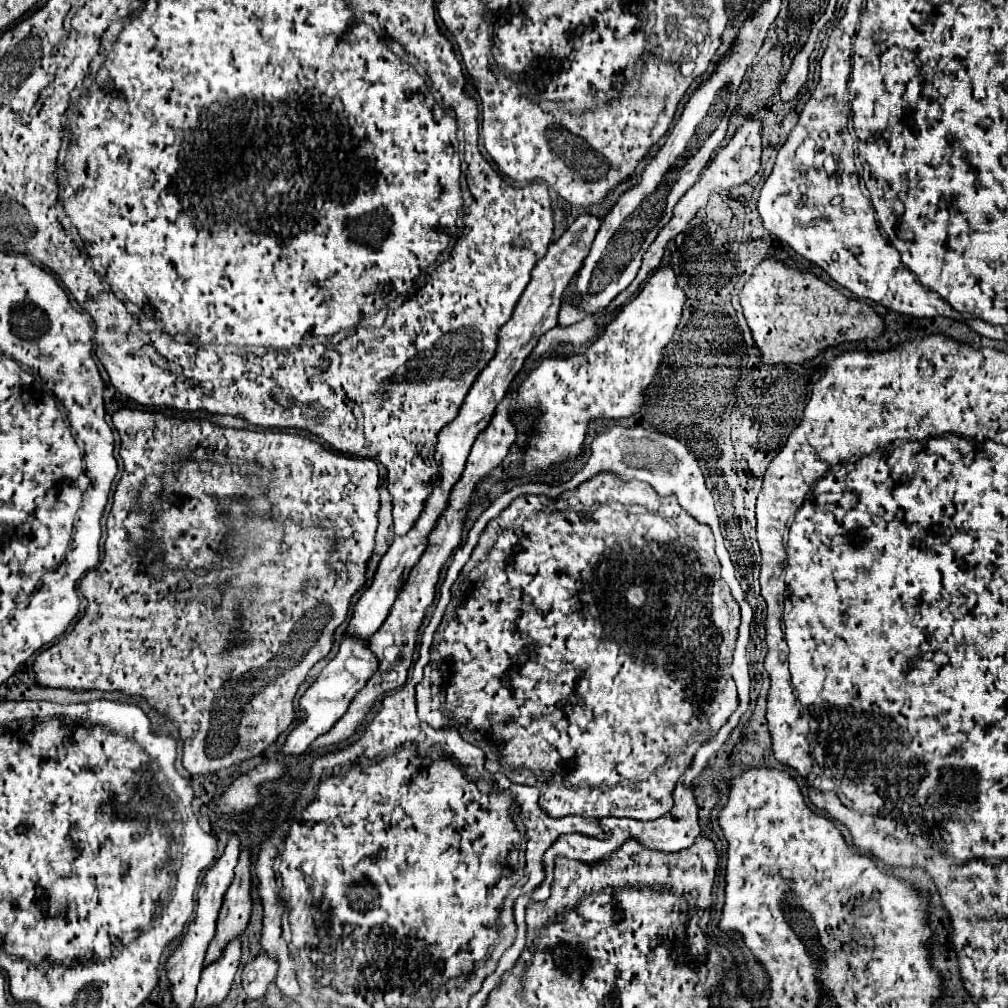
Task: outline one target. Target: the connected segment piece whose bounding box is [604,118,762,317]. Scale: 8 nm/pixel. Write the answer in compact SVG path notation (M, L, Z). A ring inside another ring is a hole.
M751 118L749 120L746 119L744 125L742 125L742 127L734 133L734 137L728 141L728 145L724 145L724 147L716 153L716 157L714 157L714 159L710 161L710 165L704 169L700 181L698 181L692 189L688 189L688 191L684 193L684 197L678 201L678 205L674 207L674 217L668 221L668 225L658 233L658 237L654 239L654 243L648 247L648 251L646 251L646 255L644 255L644 261L642 261L642 267L640 267L640 271L638 271L638 277L632 281L632 285L630 285L624 293L620 293L620 295L604 309L606 315L612 317L614 311L616 311L620 305L624 305L624 303L632 297L632 293L650 277L650 273L652 273L654 269L660 267L666 243L668 243L670 239L674 239L680 231L686 229L686 225L688 225L690 219L696 215L696 211L702 209L702 207L708 203L708 195L710 195L712 191L732 189L732 187L736 187L736 185L740 185L740 183L746 183L748 179L752 179L752 177L758 173L762 155L761 130L762 124L759 120L752 120Z

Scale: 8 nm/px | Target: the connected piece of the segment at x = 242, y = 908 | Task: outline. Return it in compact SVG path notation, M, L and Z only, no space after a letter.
M242 849L238 865L234 869L234 881L224 895L224 905L220 909L216 935L210 941L210 947L206 951L204 967L218 961L224 947L246 929L248 919L250 919L250 909L252 909L252 901L250 901L250 851Z

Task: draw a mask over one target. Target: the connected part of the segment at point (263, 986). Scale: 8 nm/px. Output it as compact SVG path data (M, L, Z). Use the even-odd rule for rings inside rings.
M264 953L258 955L252 963L248 963L242 971L242 989L246 991L246 999L262 999L266 995L268 985L274 981L278 971L278 963L266 957Z

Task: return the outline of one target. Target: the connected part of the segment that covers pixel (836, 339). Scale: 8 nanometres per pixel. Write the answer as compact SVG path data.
M774 257L754 269L738 299L764 365L806 365L826 347L878 339L884 333L884 319L870 305L848 299L814 273L792 269Z

